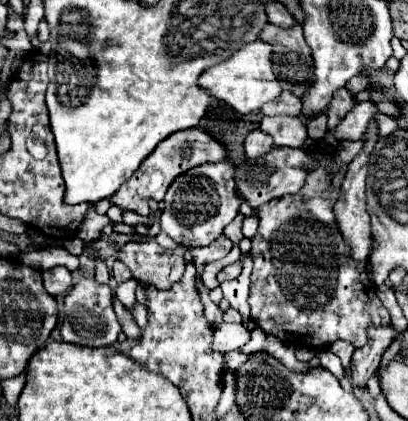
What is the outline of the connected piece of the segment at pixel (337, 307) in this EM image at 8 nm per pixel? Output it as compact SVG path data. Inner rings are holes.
M317 147L311 153L319 161L319 169L315 169L315 173L307 177L303 189L295 193L295 197L279 197L279 201L269 201L267 205L257 209L259 229L251 239L251 255L255 261L249 289L251 319L265 333L277 335L279 339L295 347L323 347L331 341L345 339L353 343L355 349L361 349L369 341L367 331L371 329L371 325L391 325L391 317L379 301L375 285L363 285L363 279L367 279L367 265L355 265L355 261L351 261L349 249L347 245L343 245L343 239L339 237L339 229L335 225L333 205L339 197L339 187L347 169L343 167L331 173L327 167L331 155L321 151L329 149Z

